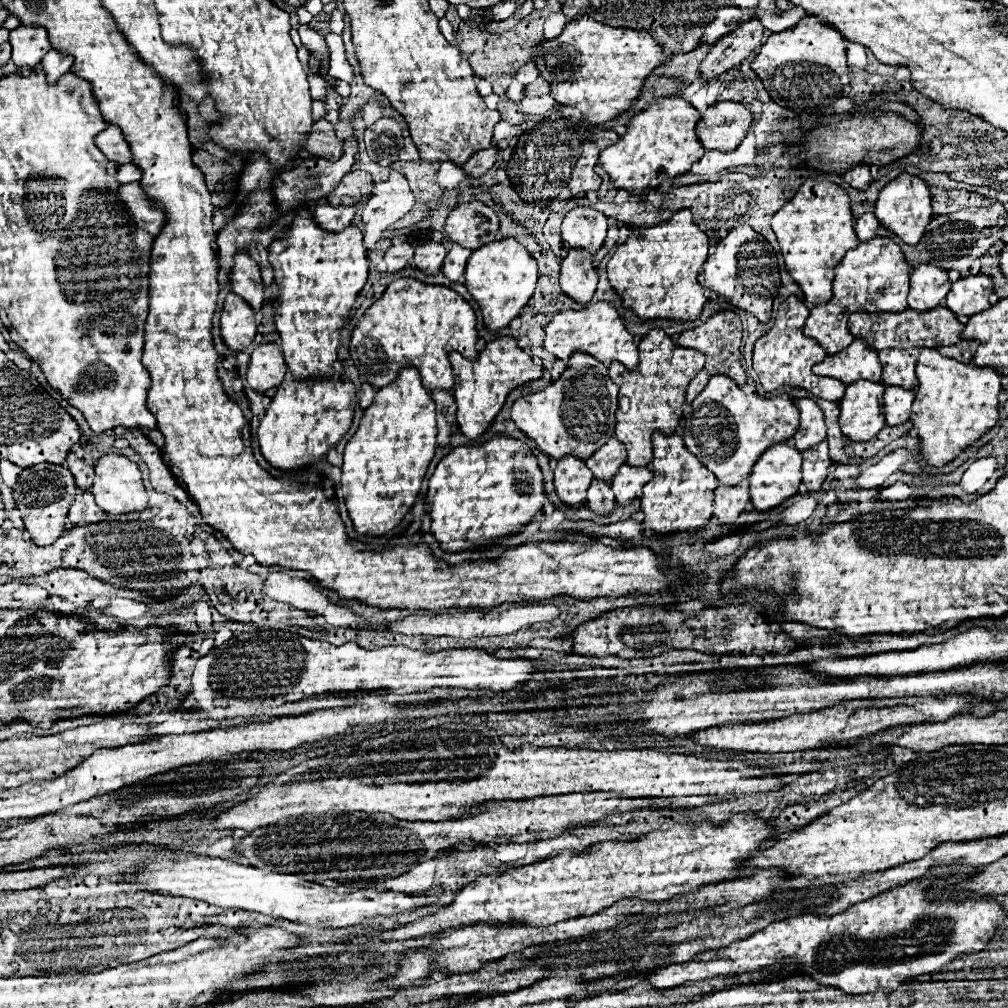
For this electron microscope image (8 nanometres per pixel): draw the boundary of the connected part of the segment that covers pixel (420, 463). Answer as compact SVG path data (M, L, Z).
M405 368L399 372L399 378L389 386L381 388L375 394L373 404L365 410L359 430L355 432L353 440L349 440L345 454L343 454L343 476L341 476L341 490L345 498L345 506L349 518L353 520L355 532L363 536L385 536L393 530L409 508L415 504L417 494L421 490L421 482L429 468L429 462L435 456L435 404L431 394L423 388L417 368Z

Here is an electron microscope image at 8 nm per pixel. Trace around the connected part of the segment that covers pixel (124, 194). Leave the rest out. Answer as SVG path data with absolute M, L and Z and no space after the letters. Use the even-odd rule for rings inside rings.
M135 182L135 184L123 184L119 188L119 196L123 200L123 204L127 206L127 210L131 212L137 228L149 232L151 236L157 236L161 232L161 228L165 226L165 210L157 208L151 204L149 196L143 192L143 188Z

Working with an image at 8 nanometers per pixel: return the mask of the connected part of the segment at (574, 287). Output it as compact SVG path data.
M569 250L567 258L561 262L561 288L563 292L579 302L579 304L587 304L595 290L597 290L597 270L593 266L591 254L587 250Z

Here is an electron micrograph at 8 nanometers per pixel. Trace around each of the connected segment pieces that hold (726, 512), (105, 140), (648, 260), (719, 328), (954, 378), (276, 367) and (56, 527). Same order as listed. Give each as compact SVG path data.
M743 480L735 488L717 488L715 490L715 516L721 526L735 524L737 516L747 508L749 502L749 484Z
M109 124L107 130L97 134L95 144L107 156L107 160L117 162L117 164L129 164L131 162L131 148L129 148L127 140L123 138L121 128Z
M689 210L675 212L673 218L655 228L633 230L625 244L617 246L607 264L607 276L625 308L631 308L639 320L697 320L701 316L705 296L697 282L701 264L707 260L707 234L693 222Z
M715 312L703 326L687 330L683 334L679 334L679 338L675 340L677 346L683 348L693 348L699 350L705 356L705 368L691 380L689 388L687 388L687 402L693 402L695 396L707 386L709 378L715 374L725 374L731 380L735 380L739 386L745 386L745 372L741 368L739 362L739 344L741 344L741 320L735 312Z
M923 348L919 360L917 360L917 398L913 402L911 412L911 424L919 438L919 466L947 466L951 460L955 460L959 454L963 454L971 444L975 444L987 430L991 430L999 420L999 402L997 396L1001 392L1001 376L993 368L977 368L973 364L961 364L953 358L941 356L935 348Z
M275 342L261 344L251 354L249 370L247 370L247 384L251 390L267 394L283 382L287 374L283 354Z
M43 462L23 470L13 490L13 496L21 512L21 518L25 522L25 528L37 546L51 546L65 532L67 512L75 494L77 494L77 486L75 486L73 474L63 466Z

